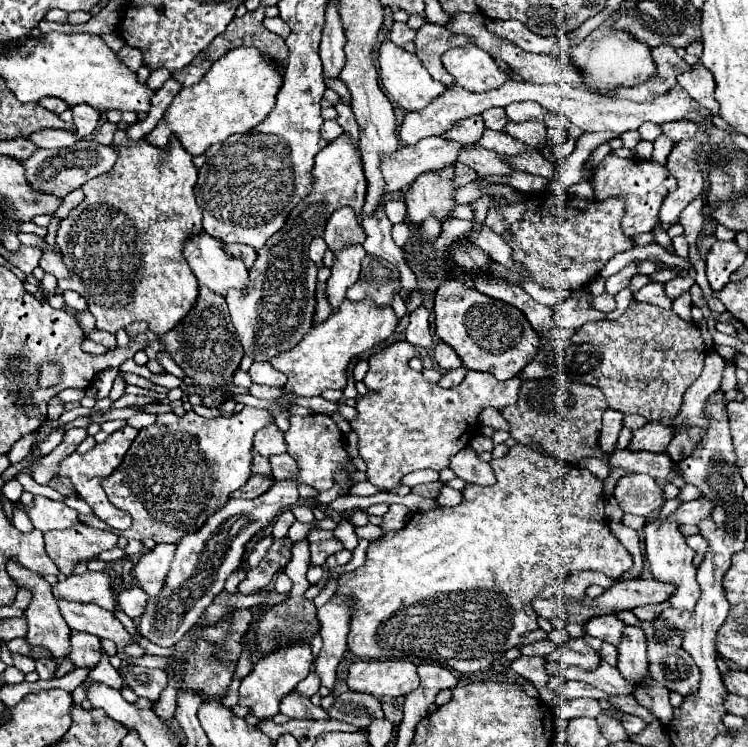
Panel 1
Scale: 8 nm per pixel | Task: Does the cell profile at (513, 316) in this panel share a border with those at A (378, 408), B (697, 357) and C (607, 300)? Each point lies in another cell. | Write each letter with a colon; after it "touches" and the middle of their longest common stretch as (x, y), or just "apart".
A: touches (492, 375)
B: touches (530, 360)
C: apart

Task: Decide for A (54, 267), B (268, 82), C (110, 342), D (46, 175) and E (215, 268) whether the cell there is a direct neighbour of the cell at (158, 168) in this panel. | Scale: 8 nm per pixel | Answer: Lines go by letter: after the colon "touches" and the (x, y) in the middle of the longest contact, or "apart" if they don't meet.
A: touches (64, 265)
B: touches (168, 143)
C: touches (105, 331)
D: touches (101, 173)
E: touches (186, 259)

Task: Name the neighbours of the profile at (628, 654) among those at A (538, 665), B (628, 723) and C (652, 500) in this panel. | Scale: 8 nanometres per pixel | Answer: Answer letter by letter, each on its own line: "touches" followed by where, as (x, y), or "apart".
A: apart
B: apart
C: apart

